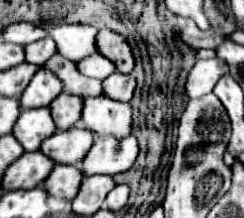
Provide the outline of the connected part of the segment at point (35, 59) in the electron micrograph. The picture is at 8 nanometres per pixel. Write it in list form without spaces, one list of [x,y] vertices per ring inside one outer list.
[[[42,39],[42,41],[26,45],[26,61],[36,63],[40,67],[44,67],[46,61],[50,57],[54,57],[56,53],[58,53],[58,49],[56,49],[56,43],[52,39]]]

